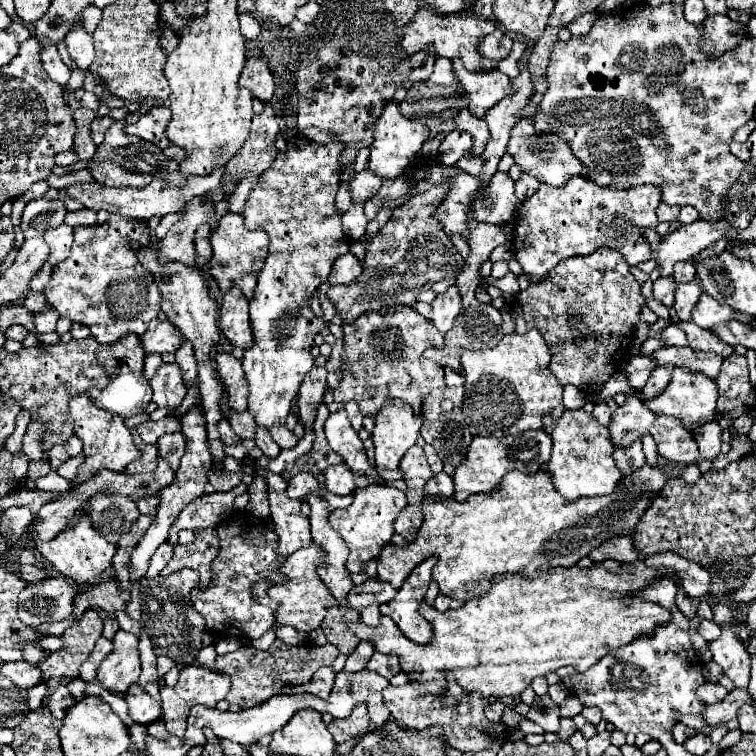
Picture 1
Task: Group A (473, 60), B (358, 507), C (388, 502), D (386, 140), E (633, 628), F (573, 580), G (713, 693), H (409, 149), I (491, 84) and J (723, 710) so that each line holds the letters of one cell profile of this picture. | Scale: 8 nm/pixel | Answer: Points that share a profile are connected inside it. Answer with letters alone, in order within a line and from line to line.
A
B C
D H
E F
G
I
J

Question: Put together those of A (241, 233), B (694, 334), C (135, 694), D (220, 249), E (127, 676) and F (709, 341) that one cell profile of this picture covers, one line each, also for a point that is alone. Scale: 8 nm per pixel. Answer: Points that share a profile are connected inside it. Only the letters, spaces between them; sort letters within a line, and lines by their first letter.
A D
B F
C
E

